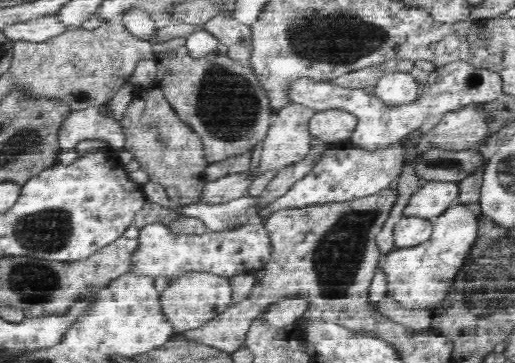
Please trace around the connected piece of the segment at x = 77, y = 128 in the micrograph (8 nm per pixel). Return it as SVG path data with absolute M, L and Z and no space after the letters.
M93 105L85 107L85 109L75 110L69 116L69 119L63 124L62 130L59 132L59 143L61 149L65 151L75 150L77 145L85 139L104 139L110 143L113 151L121 150L125 143L125 136L121 132L121 124L113 119L107 112L106 105Z

